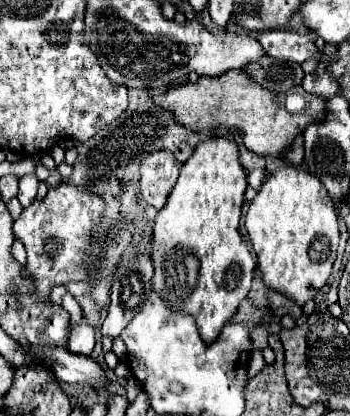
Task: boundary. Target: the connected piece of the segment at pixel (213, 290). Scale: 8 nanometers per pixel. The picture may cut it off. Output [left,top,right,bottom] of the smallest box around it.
[152,137,256,343]

